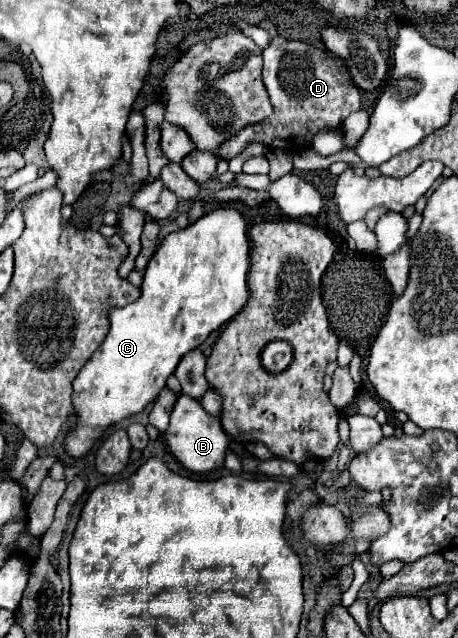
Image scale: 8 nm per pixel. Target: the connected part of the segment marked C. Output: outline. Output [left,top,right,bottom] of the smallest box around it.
[64,208,250,458]

